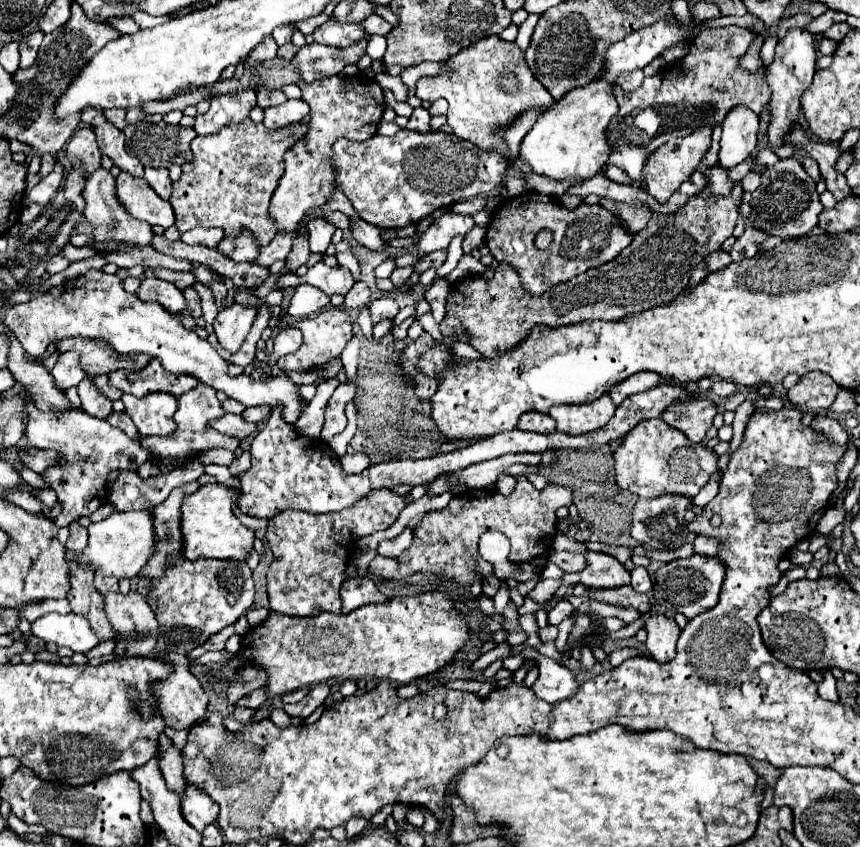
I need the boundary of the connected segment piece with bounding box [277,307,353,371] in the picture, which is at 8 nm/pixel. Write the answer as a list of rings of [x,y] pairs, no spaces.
[[[327,307],[323,313],[315,315],[315,317],[307,317],[307,319],[299,319],[295,323],[295,327],[299,327],[303,331],[303,345],[291,353],[285,355],[277,361],[277,365],[285,371],[309,371],[309,369],[317,369],[323,363],[327,363],[333,357],[339,357],[341,351],[345,349],[345,345],[349,343],[349,339],[353,337],[351,331],[351,317],[345,309],[337,309],[337,307]]]

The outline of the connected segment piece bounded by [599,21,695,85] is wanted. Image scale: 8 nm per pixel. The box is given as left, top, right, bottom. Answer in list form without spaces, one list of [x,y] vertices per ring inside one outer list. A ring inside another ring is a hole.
[[[659,21],[659,23],[653,23],[649,27],[643,27],[635,33],[631,33],[623,41],[617,41],[615,45],[609,47],[609,51],[605,55],[605,69],[603,69],[603,75],[599,79],[609,83],[609,85],[615,85],[617,77],[621,73],[631,73],[633,69],[643,69],[655,57],[659,57],[667,47],[677,45],[679,41],[689,41],[693,37],[693,27],[695,27],[695,21],[691,25],[679,25],[679,27],[673,27],[673,25],[667,25],[665,21]]]

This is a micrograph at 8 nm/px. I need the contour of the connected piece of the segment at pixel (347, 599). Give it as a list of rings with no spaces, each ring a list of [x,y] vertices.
[[[359,577],[347,579],[341,585],[339,593],[343,601],[343,609],[341,609],[343,613],[349,613],[367,603],[385,603],[387,601],[387,597],[375,587],[371,579],[359,579]]]

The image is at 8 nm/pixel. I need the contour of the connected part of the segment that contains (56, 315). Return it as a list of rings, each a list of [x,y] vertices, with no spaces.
[[[89,269],[85,275],[79,275],[63,285],[51,287],[45,293],[33,295],[31,301],[21,303],[21,305],[13,305],[7,309],[5,315],[5,325],[21,339],[21,345],[27,349],[27,353],[35,359],[39,355],[43,355],[47,351],[47,347],[53,341],[59,339],[73,339],[73,337],[81,337],[81,339],[99,339],[99,341],[107,341],[113,351],[117,353],[147,353],[151,357],[157,357],[161,361],[161,365],[169,371],[169,373],[185,373],[195,377],[197,381],[211,385],[215,391],[223,391],[227,397],[233,397],[237,401],[241,401],[245,407],[251,405],[269,405],[269,407],[277,407],[277,405],[285,405],[283,417],[289,423],[295,423],[301,415],[301,393],[295,387],[293,381],[289,381],[289,377],[273,377],[269,381],[253,381],[249,375],[237,375],[237,377],[229,377],[227,375],[227,361],[209,345],[209,341],[199,339],[193,331],[187,331],[181,323],[183,315],[191,315],[191,309],[185,307],[181,313],[173,315],[167,309],[163,309],[161,305],[155,303],[147,303],[141,301],[139,297],[135,297],[135,293],[127,293],[123,289],[123,281],[119,275],[107,275],[101,269]]]

